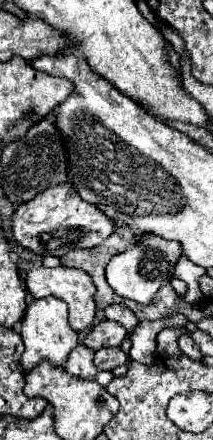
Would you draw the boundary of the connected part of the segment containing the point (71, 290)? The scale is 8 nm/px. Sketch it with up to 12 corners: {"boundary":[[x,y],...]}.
{"boundary":[[33,268],[25,286],[33,298],[69,304],[73,330],[95,318],[93,280],[85,270]]}

